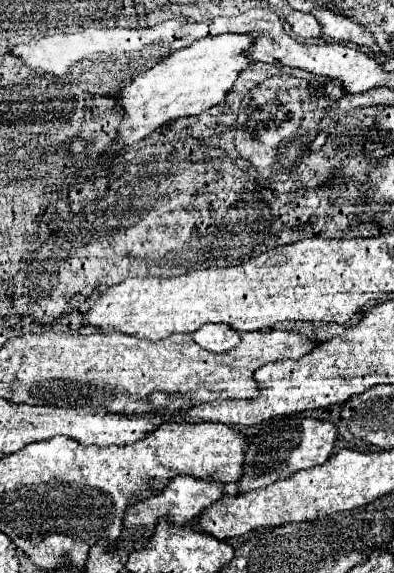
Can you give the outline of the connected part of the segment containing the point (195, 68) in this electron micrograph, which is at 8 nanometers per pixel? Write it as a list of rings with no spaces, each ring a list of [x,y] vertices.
[[[217,35],[199,39],[193,45],[171,53],[163,63],[141,73],[123,87],[117,103],[123,109],[119,123],[119,135],[113,143],[115,149],[123,145],[135,145],[149,137],[157,127],[185,115],[199,115],[217,103],[225,101],[225,95],[235,85],[241,71],[251,67],[247,51],[253,45],[251,35]]]

